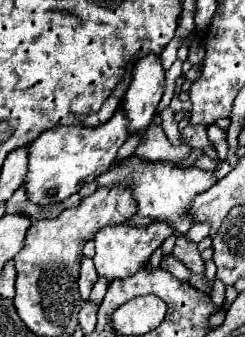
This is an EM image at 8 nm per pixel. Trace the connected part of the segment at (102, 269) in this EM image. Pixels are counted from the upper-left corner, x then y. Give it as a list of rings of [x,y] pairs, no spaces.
[[[153,221],[147,227],[135,227],[135,225],[113,225],[113,227],[103,227],[97,231],[95,235],[95,245],[97,245],[97,253],[93,257],[97,273],[107,277],[109,281],[113,279],[121,279],[121,277],[129,277],[135,275],[137,271],[145,269],[149,263],[151,253],[163,245],[163,241],[167,237],[173,235],[173,227],[167,227],[167,223],[159,223]]]

